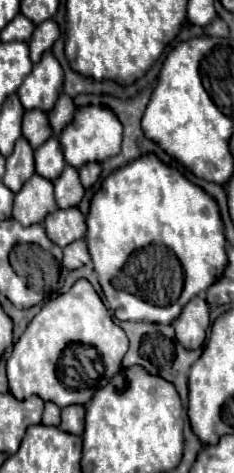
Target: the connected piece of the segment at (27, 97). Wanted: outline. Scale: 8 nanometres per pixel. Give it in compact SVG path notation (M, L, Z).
M46 51L38 65L30 71L30 75L24 77L18 97L24 105L24 109L46 109L50 111L54 107L54 101L58 99L58 93L62 91L64 73L52 51Z

